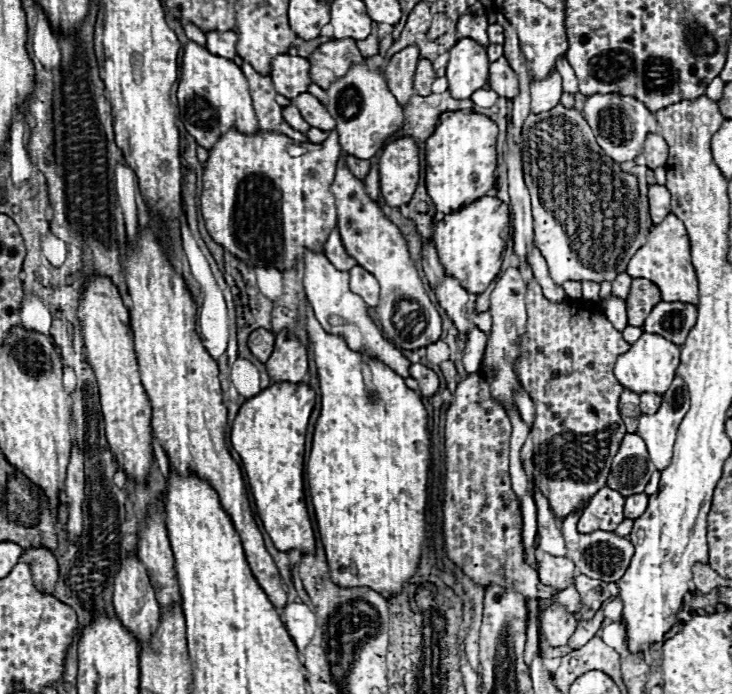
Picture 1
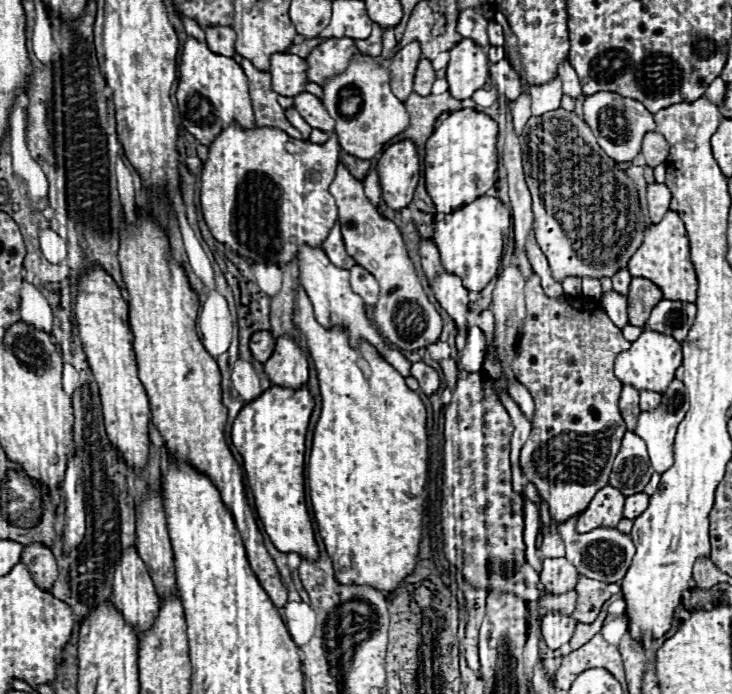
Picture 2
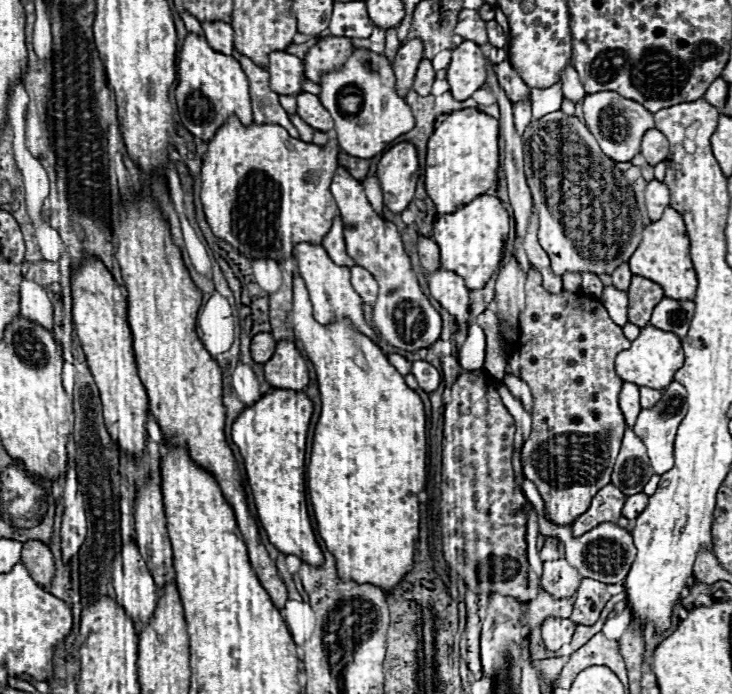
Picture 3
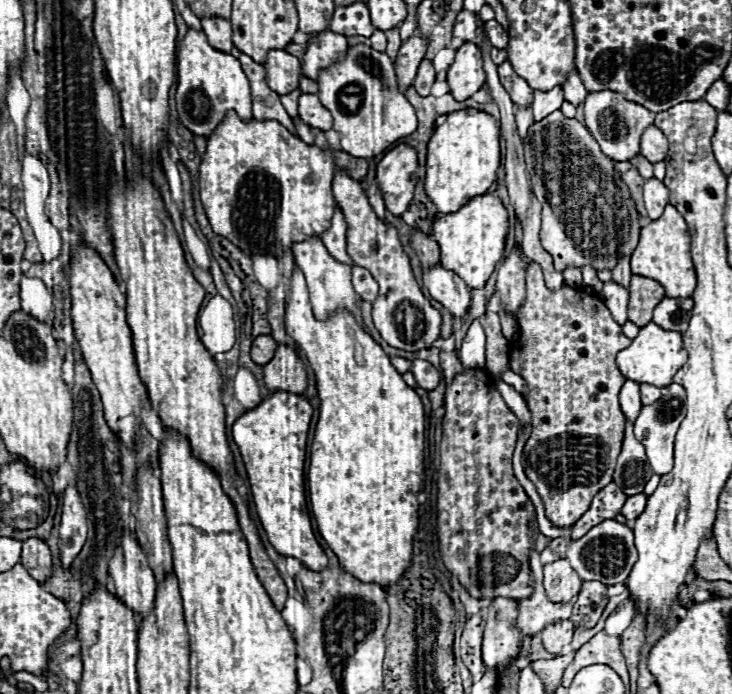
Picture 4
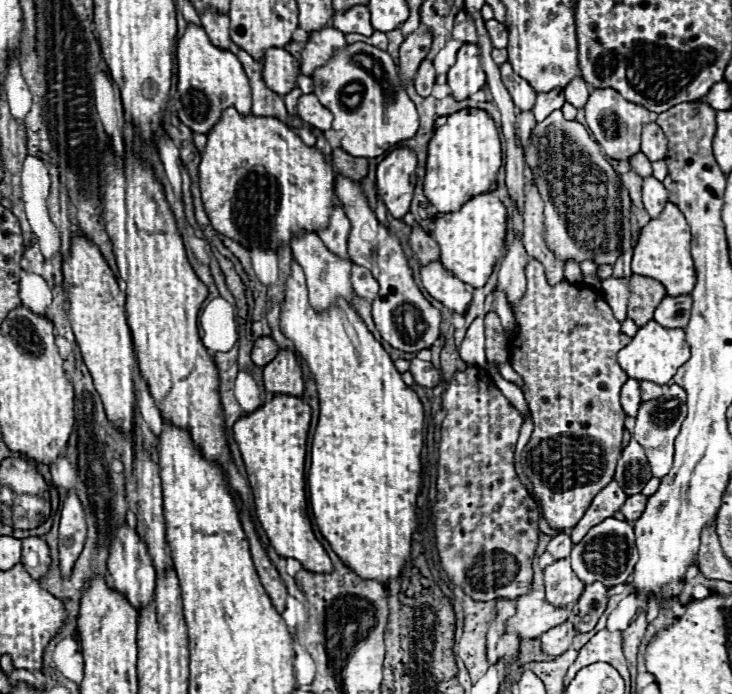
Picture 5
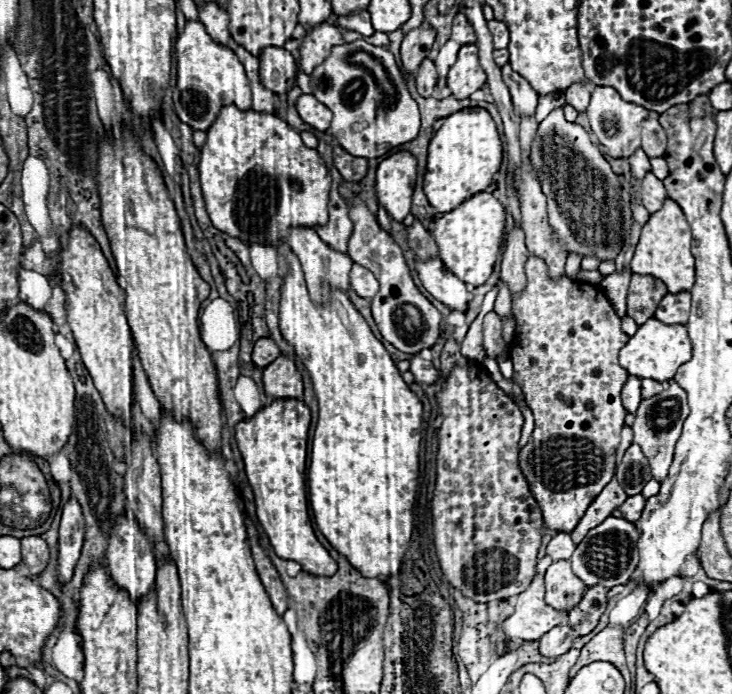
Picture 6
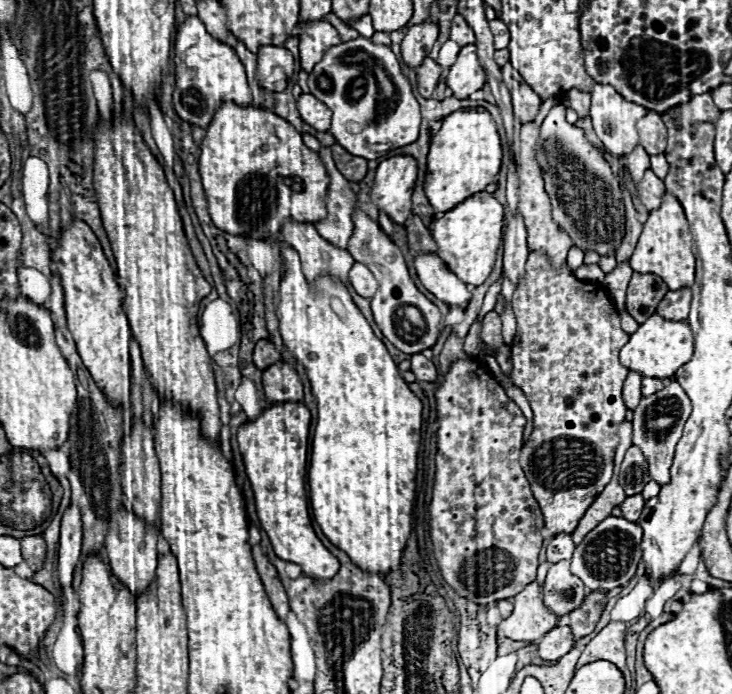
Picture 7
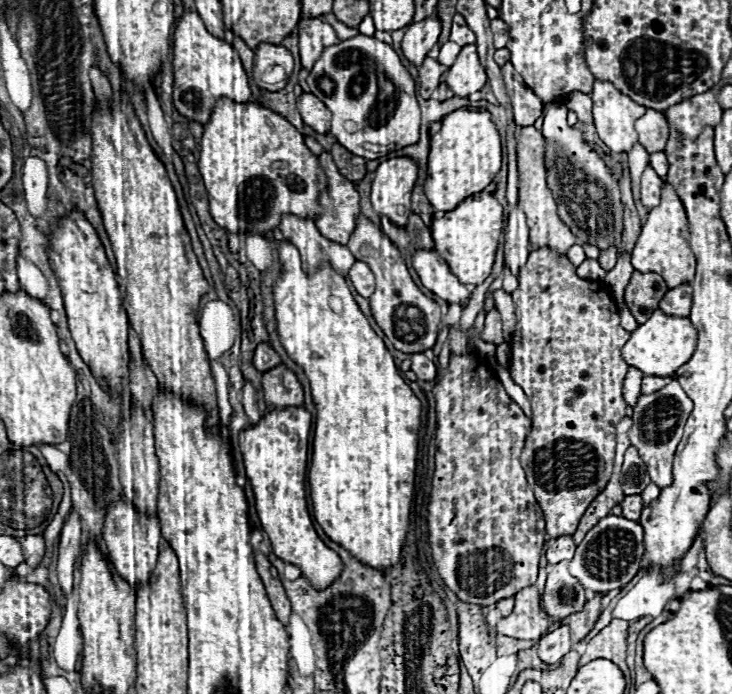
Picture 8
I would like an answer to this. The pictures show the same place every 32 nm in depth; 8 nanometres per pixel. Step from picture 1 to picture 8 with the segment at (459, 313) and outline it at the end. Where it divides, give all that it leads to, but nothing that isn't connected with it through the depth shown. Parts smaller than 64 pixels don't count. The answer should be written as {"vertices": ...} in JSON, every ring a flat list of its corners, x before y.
{"vertices":[[418,250,412,258,414,268,422,280,422,284,434,292,438,298,446,302,456,302,466,306,470,292,468,288,450,272,446,260,434,250]]}

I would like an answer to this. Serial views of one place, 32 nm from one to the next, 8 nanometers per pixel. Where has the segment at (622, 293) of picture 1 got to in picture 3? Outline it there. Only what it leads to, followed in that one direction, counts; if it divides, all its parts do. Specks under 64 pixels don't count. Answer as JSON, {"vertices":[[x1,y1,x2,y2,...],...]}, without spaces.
{"vertices":[[622,264,622,266,618,266,618,268,614,270,614,274,612,274,614,288,618,288,618,290,626,292,626,290,628,290,628,286,630,286,630,278,632,278,632,273,629,269,629,265]]}

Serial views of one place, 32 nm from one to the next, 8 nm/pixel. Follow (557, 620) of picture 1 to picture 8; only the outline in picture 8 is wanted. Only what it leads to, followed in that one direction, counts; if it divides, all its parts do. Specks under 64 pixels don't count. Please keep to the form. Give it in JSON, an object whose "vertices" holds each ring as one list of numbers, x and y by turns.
{"vertices":[[560,626,538,640,538,656,546,664,560,662,562,656,568,654,570,650,572,650,572,640,570,640,570,628,568,626]]}

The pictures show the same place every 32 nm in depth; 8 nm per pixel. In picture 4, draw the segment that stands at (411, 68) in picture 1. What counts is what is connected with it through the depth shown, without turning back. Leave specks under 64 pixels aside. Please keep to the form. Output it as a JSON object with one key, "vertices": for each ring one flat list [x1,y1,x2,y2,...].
{"vertices":[[410,36,402,46,400,52,394,60,394,68,396,68,396,76,398,76,398,90,406,92,412,82,414,76,418,72,418,64,424,60,426,54,426,40,422,36]]}

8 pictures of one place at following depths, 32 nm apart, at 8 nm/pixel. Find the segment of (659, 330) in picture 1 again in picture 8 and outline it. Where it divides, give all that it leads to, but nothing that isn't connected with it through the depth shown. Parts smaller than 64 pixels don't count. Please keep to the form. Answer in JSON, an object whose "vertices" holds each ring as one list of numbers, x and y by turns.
{"vertices":[[682,284,674,290,668,290,658,306,666,316,688,316,692,308,692,286]]}

